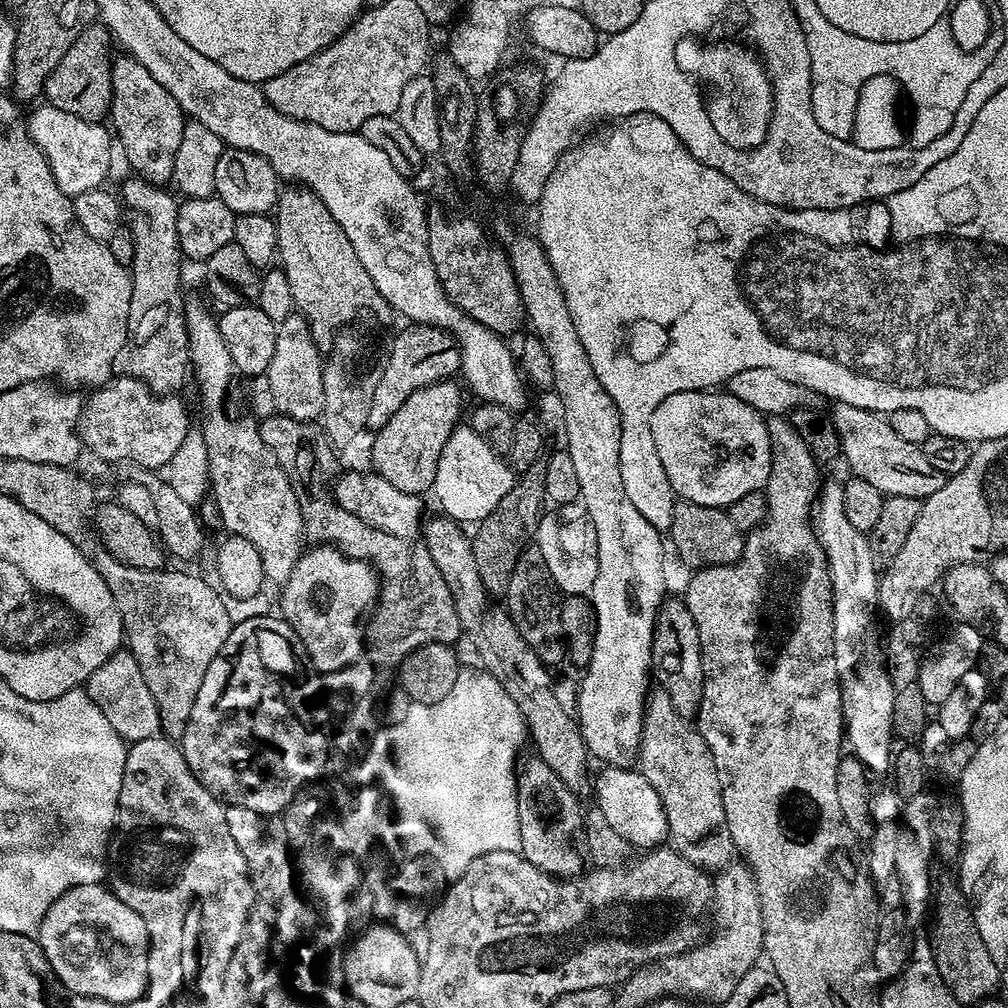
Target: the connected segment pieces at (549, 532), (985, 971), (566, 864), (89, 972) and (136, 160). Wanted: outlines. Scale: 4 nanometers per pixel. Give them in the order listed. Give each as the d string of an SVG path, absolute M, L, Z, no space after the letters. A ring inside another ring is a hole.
M561 504L545 511L540 518L540 525L536 527L534 537L535 547L542 550L542 558L546 558L546 566L550 570L552 580L561 593L570 596L583 596L591 593L594 586L594 577L598 574L598 538L592 525L592 519L586 514L584 505Z
M937 883L934 888L934 907L930 916L936 921L932 924L931 959L936 961L936 969L942 982L954 994L954 998L962 1006L979 1005L981 1002L995 997L996 988L1001 987L1000 966L996 959L986 950L986 942L982 942L982 934L978 934L978 926L972 917L972 906L967 896L960 889L959 883Z
M530 755L528 761L519 765L516 774L516 793L518 794L518 814L520 815L520 855L525 856L538 870L549 872L557 878L571 878L581 875L586 868L586 860L581 849L572 845L572 839L580 828L580 804L581 801L558 778L546 762L542 762L538 755Z
M103 883L66 890L46 910L38 939L54 974L74 994L126 1006L148 988L146 922Z
M120 54L112 60L112 107L110 109L111 131L118 141L118 148L124 151L128 164L135 175L151 184L167 185L174 174L174 158L178 154L178 145L182 142L182 130L186 117L178 102L174 102L174 94L167 92L162 85L136 59L127 54Z

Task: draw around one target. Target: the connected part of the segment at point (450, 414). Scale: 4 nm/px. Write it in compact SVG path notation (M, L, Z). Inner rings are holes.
M452 378L439 380L436 384L422 386L402 402L394 418L386 422L375 433L372 440L372 464L375 473L386 478L388 482L406 494L424 494L432 487L438 458L446 438L461 423L460 388L461 385Z

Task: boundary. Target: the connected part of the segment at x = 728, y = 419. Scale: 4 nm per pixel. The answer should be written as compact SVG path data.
M727 390L670 394L652 412L647 431L654 434L662 470L681 501L724 510L768 483L772 461L768 421Z

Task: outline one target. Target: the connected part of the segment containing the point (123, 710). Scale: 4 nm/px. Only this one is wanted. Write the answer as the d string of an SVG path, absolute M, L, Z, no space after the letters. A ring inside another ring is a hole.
M121 650L116 652L86 682L88 696L106 714L106 722L114 726L114 730L125 740L141 740L151 736L161 735L160 715L158 714L158 702L154 702L154 694L150 694L150 688L146 686L146 678L142 678L142 670L138 670L138 662L131 652Z

